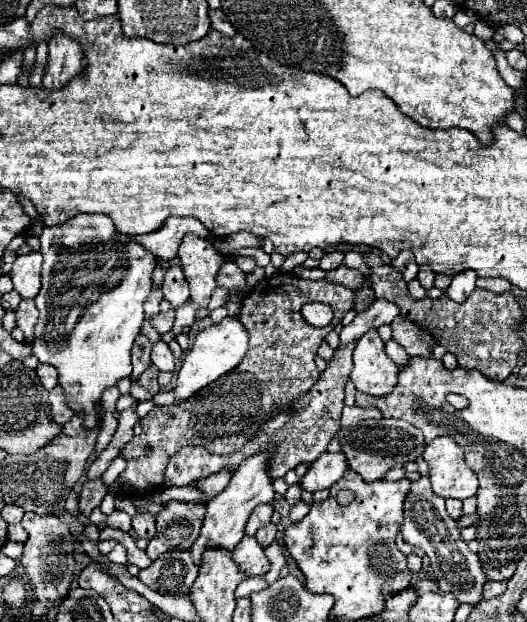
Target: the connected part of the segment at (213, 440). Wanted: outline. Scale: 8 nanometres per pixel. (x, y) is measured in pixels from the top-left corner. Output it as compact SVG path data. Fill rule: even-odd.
M281 272L261 280L259 286L255 284L243 298L241 316L239 316L239 320L249 330L249 352L245 354L239 366L223 374L215 384L205 386L201 392L197 392L197 396L191 396L185 402L175 402L169 406L153 406L153 410L141 420L143 432L139 436L133 436L133 440L125 444L125 448L121 450L121 454L127 460L127 468L119 476L121 486L117 490L117 496L125 496L129 490L131 492L137 490L137 494L145 494L147 490L153 492L153 488L159 488L161 480L165 480L165 468L169 458L177 454L181 446L197 444L217 456L231 456L233 452L237 452L237 448L243 448L257 434L261 424L265 424L269 414L273 414L273 408L285 408L285 412L291 412L295 400L299 400L305 392L309 392L309 388L319 380L319 370L313 362L317 348L325 340L325 336L341 322L345 312L353 308L353 296L355 296L353 290L341 284L333 284L329 280L303 280L303 278L295 278L295 274L289 276ZM307 302L329 304L333 308L331 324L327 324L325 328L315 328L307 320L303 320L301 306Z

